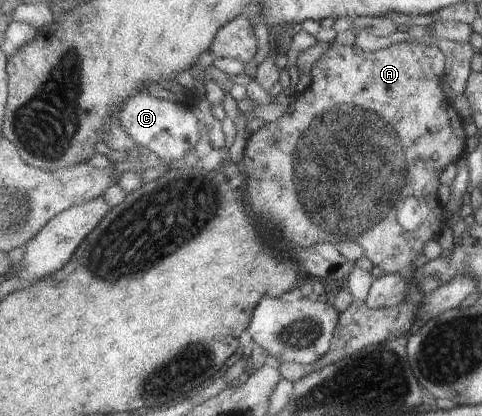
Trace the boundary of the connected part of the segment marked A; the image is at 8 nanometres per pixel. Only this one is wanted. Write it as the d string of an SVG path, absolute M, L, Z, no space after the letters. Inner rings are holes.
M397 42L366 53L355 45L343 47L332 43L313 63L308 74L310 83L302 93L295 95L288 113L274 122L266 122L248 137L240 169L245 175L243 196L248 199L256 221L293 246L309 248L324 242L332 245L357 242L373 266L383 269L385 274L398 273L406 281L406 297L396 306L372 310L364 302L353 299L338 315L327 353L312 364L277 363L280 378L294 383L368 345L409 333L416 319L416 309L426 293L413 281L416 267L412 268L412 261L422 253L425 242L436 240L440 235L444 209L437 197L439 176L448 164L460 159L466 149L463 120L438 85L444 75L444 62L440 49L433 44ZM414 191L418 191L418 205L424 207L424 223L418 225L418 231L410 232L398 226L396 207L400 201L414 195Z

